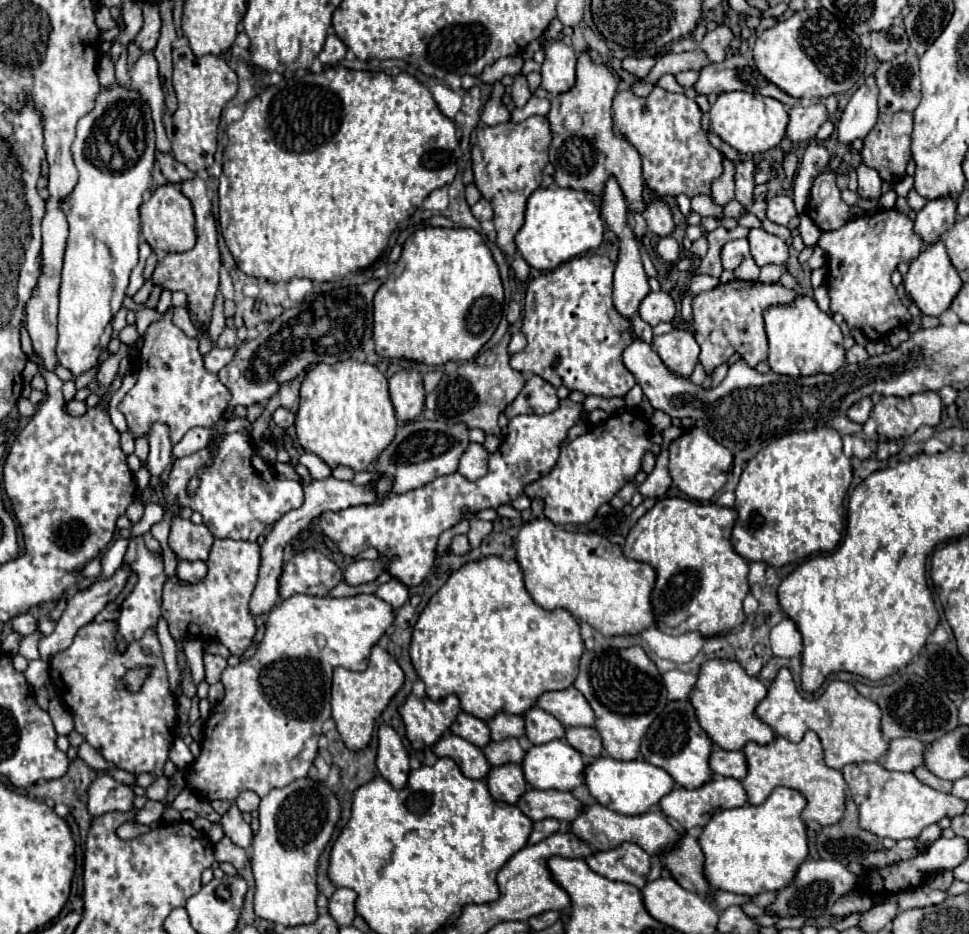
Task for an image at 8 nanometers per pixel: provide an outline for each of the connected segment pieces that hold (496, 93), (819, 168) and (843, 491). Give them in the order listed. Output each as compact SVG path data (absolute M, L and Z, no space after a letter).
M495 82L493 84L493 96L491 100L485 104L485 110L481 114L481 120L487 124L487 126L495 126L495 124L501 124L501 122L507 122L511 116L507 112L507 108L501 104L501 98L503 98L503 84L501 82Z
M811 142L807 146L803 160L801 160L801 166L799 166L799 172L795 176L795 184L793 184L793 200L795 200L795 208L799 214L803 214L805 204L809 202L813 180L819 174L831 170L829 160L831 160L831 154L827 152L825 146L815 144L815 142Z
M835 428L811 430L811 432L795 432L787 434L751 458L741 474L741 480L735 490L735 510L737 520L733 528L733 548L739 556L749 562L765 562L767 566L781 568L785 564L799 562L803 558L823 552L831 552L841 542L843 532L843 500L847 496L851 484L851 462L843 454L841 436Z

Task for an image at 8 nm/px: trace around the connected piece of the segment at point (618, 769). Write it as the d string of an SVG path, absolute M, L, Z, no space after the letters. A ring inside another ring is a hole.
M601 756L585 768L585 784L601 806L625 816L639 816L649 812L651 806L657 806L659 800L673 790L675 782L663 768L657 768L645 760L621 762Z

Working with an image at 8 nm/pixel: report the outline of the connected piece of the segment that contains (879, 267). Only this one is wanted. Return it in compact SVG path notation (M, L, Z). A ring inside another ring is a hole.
M879 208L875 212L865 212L845 222L845 226L841 226L839 230L821 232L817 246L829 254L827 290L831 298L831 312L839 312L849 324L849 328L859 328L869 340L883 340L891 328L903 328L911 320L909 310L901 304L895 286L891 284L891 274L897 268L897 264L913 262L923 248L923 242L913 232L913 220L909 216L885 208Z

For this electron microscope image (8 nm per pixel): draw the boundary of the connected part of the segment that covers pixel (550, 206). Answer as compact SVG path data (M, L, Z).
M537 188L527 200L525 224L515 236L517 250L523 254L527 264L537 270L555 270L559 264L599 248L603 240L603 220L599 206L591 194L573 188Z

